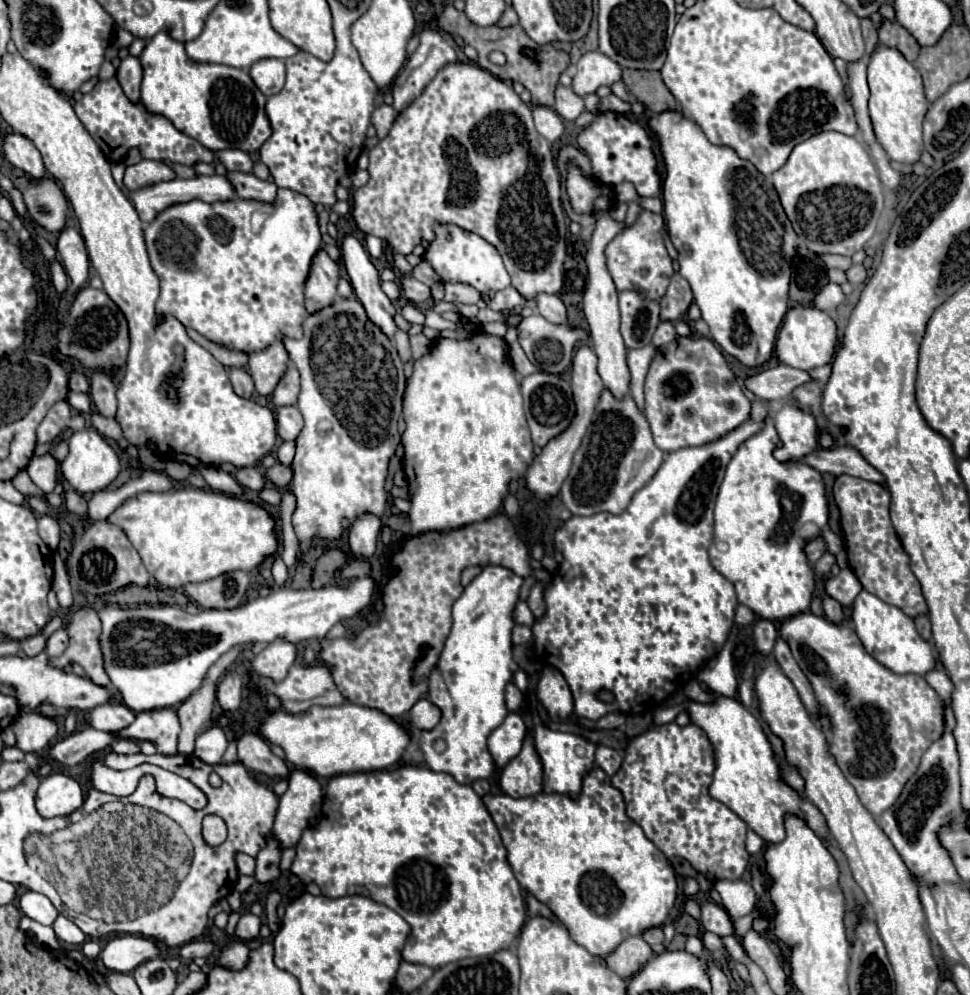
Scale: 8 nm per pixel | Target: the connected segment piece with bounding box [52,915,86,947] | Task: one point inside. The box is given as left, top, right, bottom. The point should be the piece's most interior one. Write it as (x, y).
(65, 930)

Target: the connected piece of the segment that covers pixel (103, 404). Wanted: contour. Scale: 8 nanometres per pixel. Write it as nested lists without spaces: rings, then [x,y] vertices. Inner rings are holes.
[[[96,369],[92,375],[92,387],[90,397],[94,401],[94,407],[104,417],[116,415],[116,385],[106,369]]]

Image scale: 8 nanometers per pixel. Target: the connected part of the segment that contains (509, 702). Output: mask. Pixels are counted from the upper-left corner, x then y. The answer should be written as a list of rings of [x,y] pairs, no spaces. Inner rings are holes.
[[[514,683],[506,685],[506,707],[508,711],[520,711],[522,707],[522,693]]]

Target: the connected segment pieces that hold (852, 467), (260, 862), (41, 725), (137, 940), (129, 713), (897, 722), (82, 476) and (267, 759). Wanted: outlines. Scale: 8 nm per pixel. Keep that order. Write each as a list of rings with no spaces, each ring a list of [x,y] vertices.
[[[836,445],[832,449],[816,449],[814,453],[808,453],[802,459],[806,465],[818,469],[820,473],[832,473],[836,477],[840,475],[852,475],[852,477],[860,477],[866,481],[874,481],[874,483],[882,483],[884,475],[880,471],[876,471],[860,453],[858,449],[850,447],[850,445]]]
[[[268,837],[268,845],[256,857],[256,875],[252,879],[262,881],[262,883],[276,881],[280,875],[280,869],[278,869],[280,855],[282,855],[280,845],[272,837]]]
[[[20,713],[14,723],[10,725],[18,737],[16,747],[24,753],[38,753],[42,751],[50,739],[56,735],[58,727],[54,719],[42,715],[42,713]]]
[[[116,935],[100,953],[100,961],[108,971],[130,973],[142,961],[156,957],[160,951],[152,939],[138,935]]]
[[[124,703],[102,705],[102,707],[96,707],[90,713],[86,713],[90,727],[106,731],[106,733],[120,733],[122,729],[126,729],[126,725],[130,725],[134,721],[134,717],[136,717],[136,713],[132,709],[128,709]]]
[[[810,611],[782,621],[780,637],[790,645],[796,663],[812,683],[814,695],[820,705],[820,715],[830,719],[832,735],[828,741],[828,749],[832,745],[832,757],[836,759],[840,771],[844,773],[846,781],[856,789],[860,803],[874,817],[882,815],[900,797],[906,781],[914,775],[914,769],[918,769],[922,753],[926,753],[926,749],[934,741],[938,741],[938,737],[942,737],[944,733],[942,699],[926,683],[924,677],[910,673],[896,675],[882,663],[878,663],[872,655],[868,655],[854,629],[848,629],[846,625],[834,625],[832,621],[826,621],[824,617],[818,617]]]
[[[84,429],[84,431],[76,431],[70,441],[70,453],[68,457],[62,461],[62,475],[66,477],[66,481],[82,495],[86,493],[96,493],[106,489],[120,473],[120,459],[118,453],[112,449],[112,445],[96,431],[96,429]]]
[[[244,733],[238,739],[238,761],[270,777],[288,777],[290,773],[286,763],[270,751],[270,745],[258,733]]]

